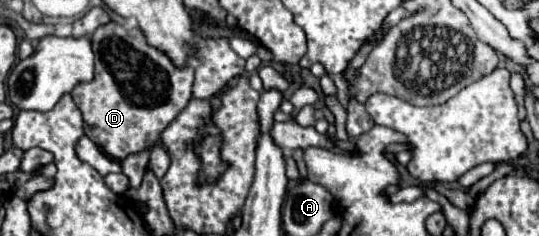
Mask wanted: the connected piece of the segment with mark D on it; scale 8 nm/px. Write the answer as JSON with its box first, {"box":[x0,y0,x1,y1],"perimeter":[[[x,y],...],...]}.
{"box":[71,22,193,160],"perimeter":[[[113,22],[99,26],[91,34],[95,54],[95,76],[91,82],[71,90],[83,114],[85,134],[115,160],[153,146],[163,128],[189,104],[193,86],[193,66],[175,66],[167,54],[153,50],[139,28],[125,30]]]}

